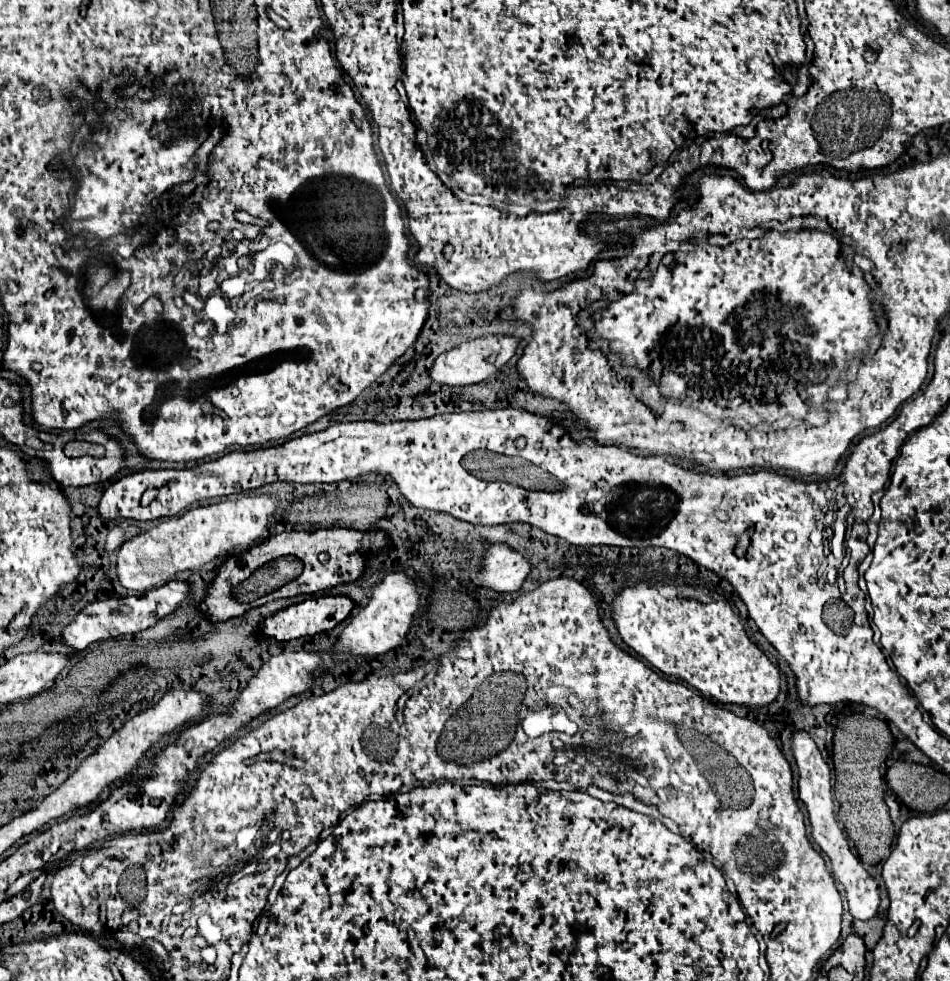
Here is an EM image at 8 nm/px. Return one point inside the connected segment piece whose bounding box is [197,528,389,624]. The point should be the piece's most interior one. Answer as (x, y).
(344, 548)

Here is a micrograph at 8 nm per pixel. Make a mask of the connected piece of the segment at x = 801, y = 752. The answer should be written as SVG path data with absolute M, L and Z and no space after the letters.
M795 732L793 734L791 750L793 750L797 766L799 766L799 798L807 806L809 822L813 826L813 838L815 838L815 843L819 844L820 851L823 850L827 854L826 856L822 851L819 852L825 860L827 870L829 870L831 875L831 872L833 872L833 878L835 876L839 880L838 882L835 879L835 883L839 894L841 894L841 901L844 897L847 899L847 902L843 903L843 914L847 906L848 909L846 911L850 913L851 910L850 914L853 914L854 922L855 920L869 920L869 918L873 918L877 914L877 908L879 908L879 902L881 902L879 900L879 886L867 874L867 870L863 868L859 856L851 852L847 834L845 834L841 822L837 822L835 806L833 806L833 788L831 788L829 766L827 766L825 758L821 756L821 752L817 750L817 744L815 744L814 740L811 740L811 736L807 736L807 732Z

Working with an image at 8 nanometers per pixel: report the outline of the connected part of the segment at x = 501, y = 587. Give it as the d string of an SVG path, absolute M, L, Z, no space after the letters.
M493 544L485 554L485 566L477 574L481 586L495 592L517 592L529 574L529 562L507 544Z

